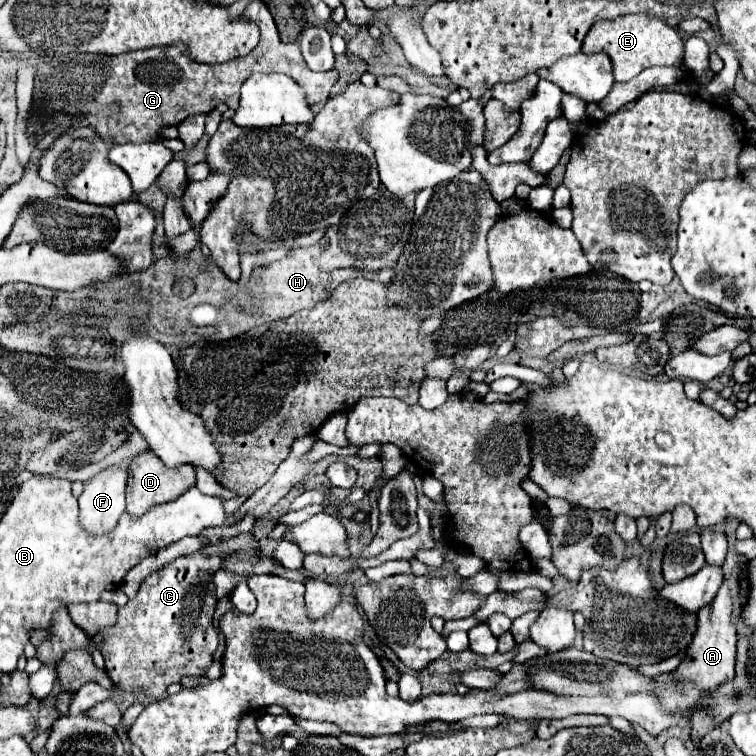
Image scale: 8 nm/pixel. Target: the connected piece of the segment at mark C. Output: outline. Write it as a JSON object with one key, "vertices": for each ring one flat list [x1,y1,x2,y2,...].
{"vertices":[[200,551,176,557,166,563,158,571,150,573,136,597,128,599,124,607,118,607,118,621,112,627,102,627,98,633,102,635,100,653,106,661,106,673,112,683,124,691,134,691,138,687,146,687,146,693,152,697,160,697,170,683,178,683,182,675,202,675,204,669,212,663,212,653,218,645,218,631,214,627,214,611,216,611,216,587,212,577,218,569,228,565,228,557,224,555,204,555]]}

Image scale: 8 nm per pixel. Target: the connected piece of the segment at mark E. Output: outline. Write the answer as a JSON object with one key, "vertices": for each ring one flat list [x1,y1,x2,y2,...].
{"vertices":[[646,13,596,21,582,43,582,53,606,53,612,59,612,67,614,67,612,73,616,81,630,81,646,67,672,65,684,57,682,39,678,31,668,23,664,23,662,19,650,17]]}

